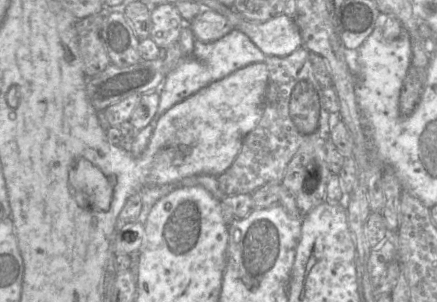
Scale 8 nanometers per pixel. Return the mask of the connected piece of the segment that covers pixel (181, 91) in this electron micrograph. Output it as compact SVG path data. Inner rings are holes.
M232 30L221 39L211 43L195 40L192 54L183 57L176 68L167 74L161 86L155 91L160 95L158 109L151 122L139 131L133 142L131 154L140 156L145 151L159 118L171 107L241 68L252 63L265 62L265 58L266 56L262 51L240 30Z

